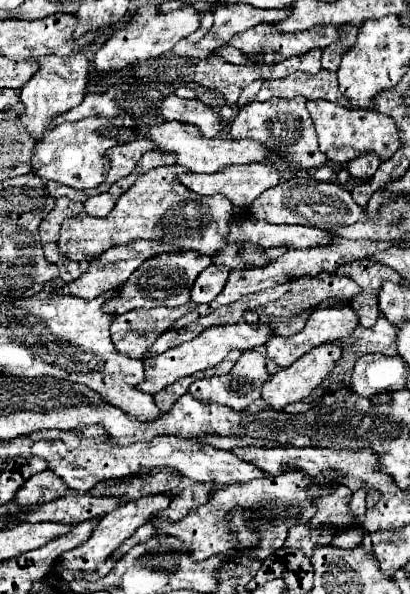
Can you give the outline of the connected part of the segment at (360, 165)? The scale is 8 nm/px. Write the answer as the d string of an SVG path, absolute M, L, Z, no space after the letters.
M369 153L369 157L357 157L357 161L349 161L347 171L351 173L351 177L355 177L359 181L367 181L369 177L373 177L373 173L377 171L379 165L381 165L381 159L373 157L373 153Z

